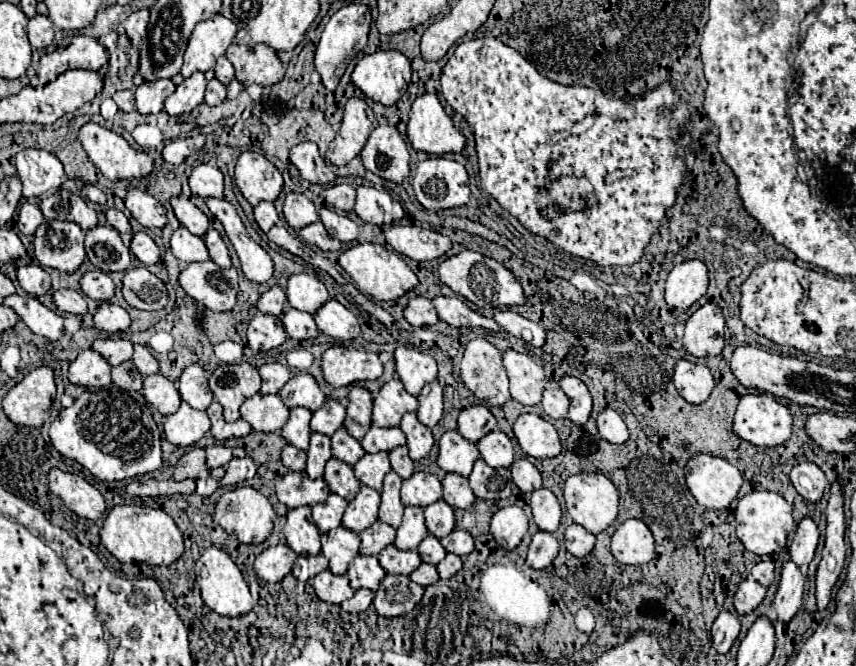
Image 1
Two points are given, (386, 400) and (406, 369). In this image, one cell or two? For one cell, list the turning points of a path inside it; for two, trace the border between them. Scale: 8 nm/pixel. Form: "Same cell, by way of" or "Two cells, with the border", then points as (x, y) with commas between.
Two cells, with the border (395, 376), (399, 377), (399, 380), (401, 380), (403, 386), (405, 387), (405, 390), (407, 390), (409, 394), (412, 394), (413, 396), (417, 397)

